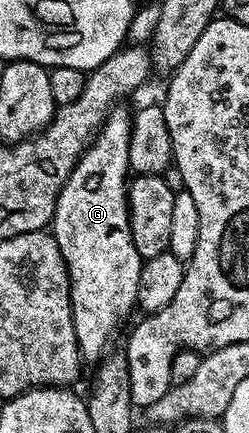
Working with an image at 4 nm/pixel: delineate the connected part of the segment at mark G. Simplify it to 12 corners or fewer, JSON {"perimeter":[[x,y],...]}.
{"perimeter":[[131,110],[68,175],[52,235],[72,327],[97,362],[138,305],[126,202]]}

